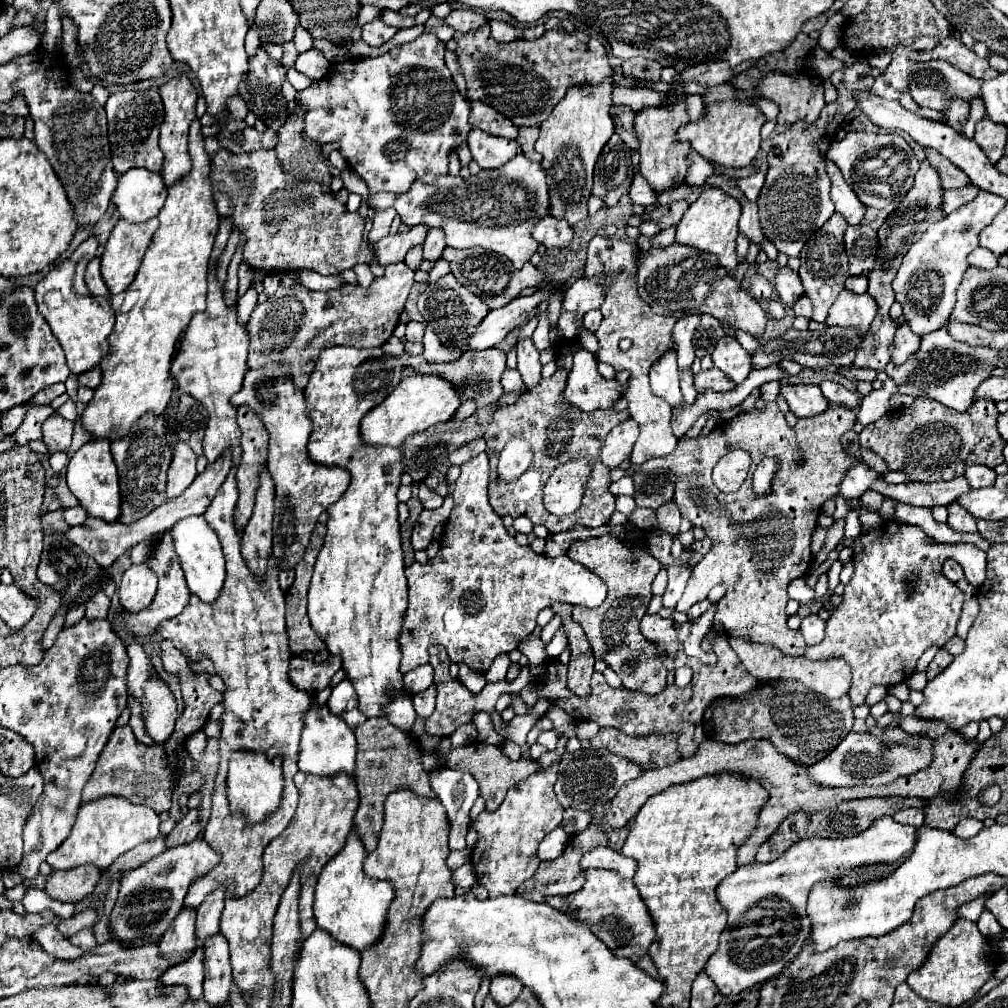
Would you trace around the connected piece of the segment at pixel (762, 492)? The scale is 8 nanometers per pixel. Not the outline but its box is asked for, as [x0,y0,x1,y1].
[753,459,777,497]

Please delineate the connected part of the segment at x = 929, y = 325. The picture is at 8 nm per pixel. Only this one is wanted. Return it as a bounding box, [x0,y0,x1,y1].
[893,191,1007,337]

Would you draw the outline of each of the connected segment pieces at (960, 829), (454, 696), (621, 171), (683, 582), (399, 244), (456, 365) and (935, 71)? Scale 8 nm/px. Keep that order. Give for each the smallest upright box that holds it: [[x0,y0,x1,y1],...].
[[953,819,983,839],[425,645,530,737],[593,133,633,207],[662,563,691,608],[373,225,427,265],[409,349,505,409],[909,61,981,109]]

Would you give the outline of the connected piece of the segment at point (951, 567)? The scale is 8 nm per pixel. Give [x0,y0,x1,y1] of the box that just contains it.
[943,561,963,583]

